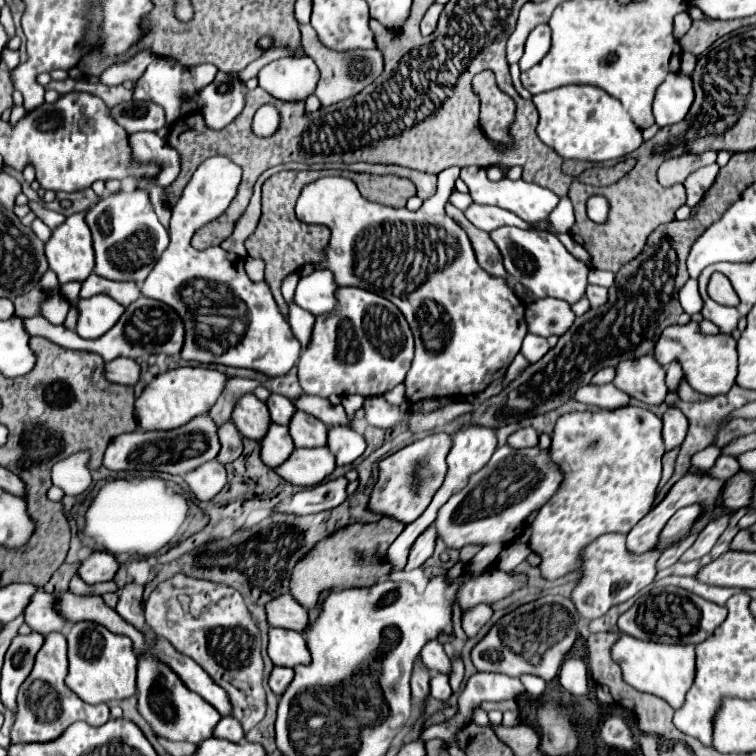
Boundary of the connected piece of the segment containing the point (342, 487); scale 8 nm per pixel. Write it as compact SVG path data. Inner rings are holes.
M344 476L316 484L314 488L294 494L290 502L280 502L278 506L272 508L272 512L302 516L336 508L346 500L346 484L348 480Z

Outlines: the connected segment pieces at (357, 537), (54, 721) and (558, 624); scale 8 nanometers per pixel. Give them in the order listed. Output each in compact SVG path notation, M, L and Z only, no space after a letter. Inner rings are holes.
M382 518L374 524L348 524L348 528L340 528L340 532L334 532L328 536L328 540L320 540L312 552L304 560L300 560L292 572L290 580L290 594L304 606L314 608L318 602L318 594L322 590L334 590L334 588L354 588L354 586L370 586L376 582L376 578L388 576L390 564L386 564L382 558L376 558L378 546L390 546L396 536L404 530L404 524L396 522L394 518ZM358 552L360 558L352 558Z
M50 632L46 636L44 646L36 654L34 670L30 672L28 680L20 686L18 692L18 710L16 720L10 732L12 744L28 744L28 742L48 742L56 740L64 728L70 724L82 720L90 726L102 726L110 720L110 710L106 704L86 704L82 702L64 682L68 670L68 658L66 658L66 636L62 632Z
M542 596L534 602L522 604L520 608L502 616L490 626L488 634L472 648L472 664L480 672L502 672L508 676L546 676L550 682L578 636L576 608L570 598L564 596Z

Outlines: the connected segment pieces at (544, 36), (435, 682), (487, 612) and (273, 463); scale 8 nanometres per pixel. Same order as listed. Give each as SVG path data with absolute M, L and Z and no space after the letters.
M540 24L530 32L530 36L526 40L524 56L518 62L520 70L524 72L524 70L532 68L534 64L538 64L544 58L544 54L548 52L548 48L550 48L550 28L546 24Z
M434 674L430 680L430 694L438 700L448 700L452 694L452 688L448 684L448 676L444 674Z
M478 604L476 608L470 608L468 612L462 614L462 630L466 636L474 636L482 624L486 624L492 616L492 608L488 604Z
M270 424L268 432L264 434L264 440L260 440L260 458L264 460L266 466L276 468L280 466L294 450L288 426L280 424Z

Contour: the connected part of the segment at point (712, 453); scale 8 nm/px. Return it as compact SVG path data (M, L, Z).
M708 446L708 448L704 448L704 450L698 450L698 452L690 458L690 462L692 462L694 466L702 468L702 470L704 470L704 468L712 468L720 454L721 451L718 450L718 448Z

